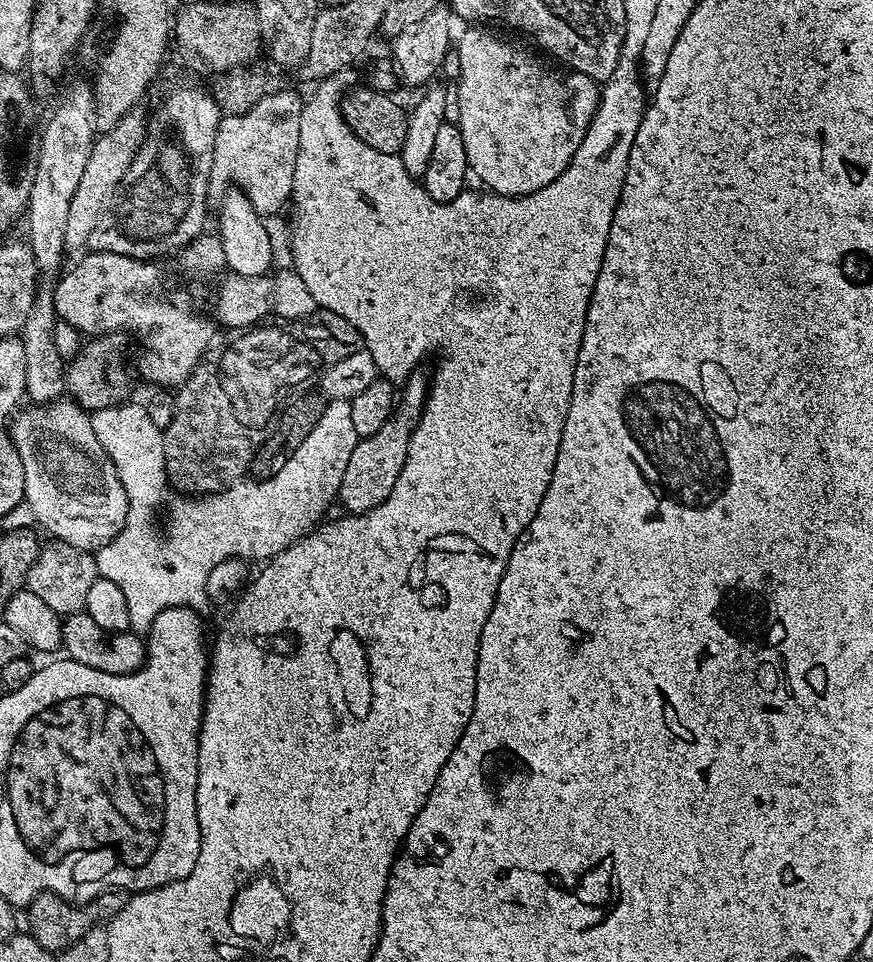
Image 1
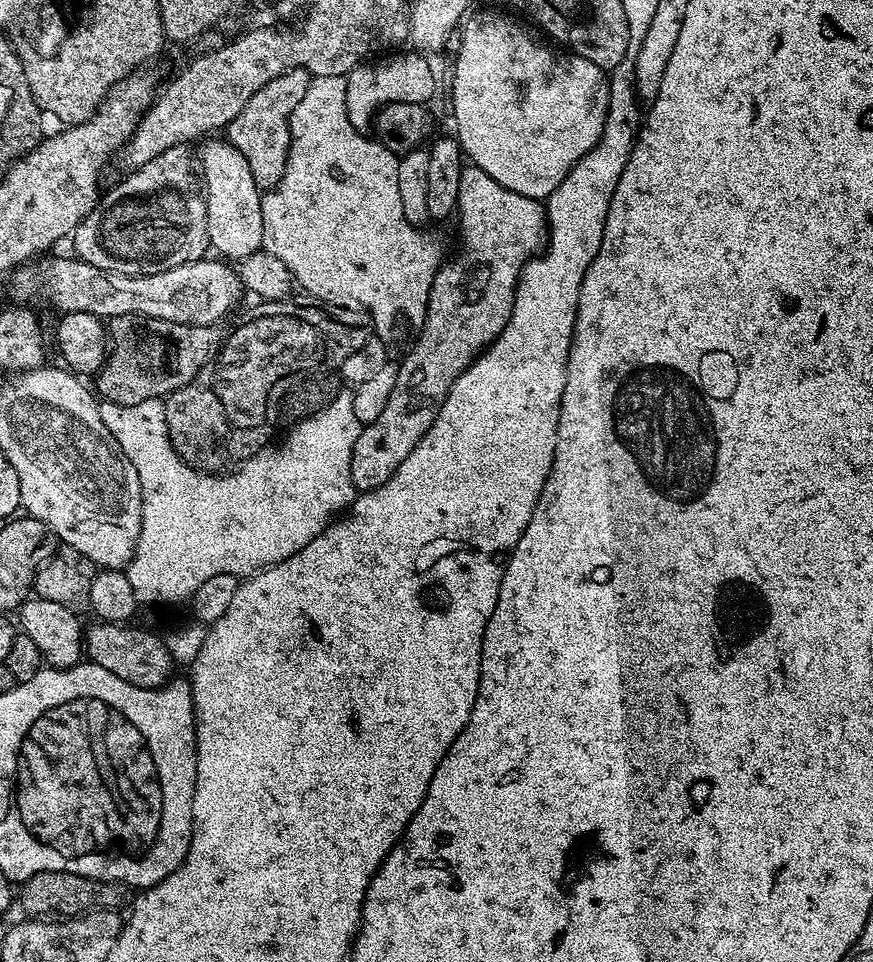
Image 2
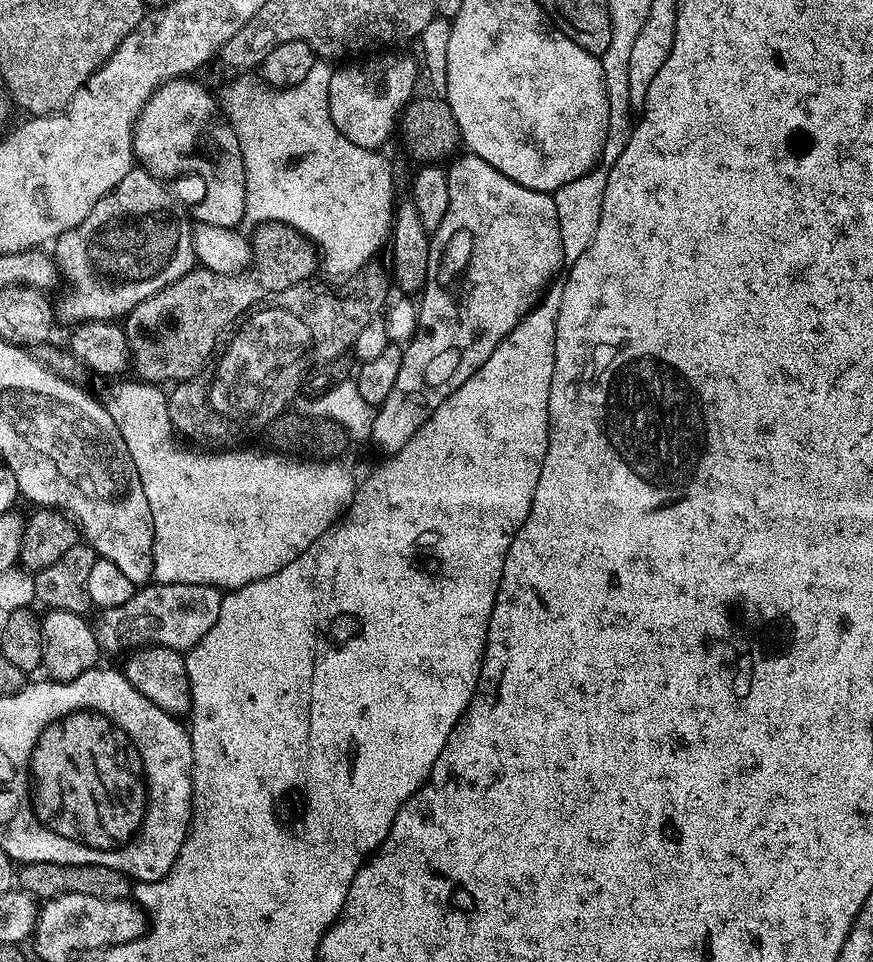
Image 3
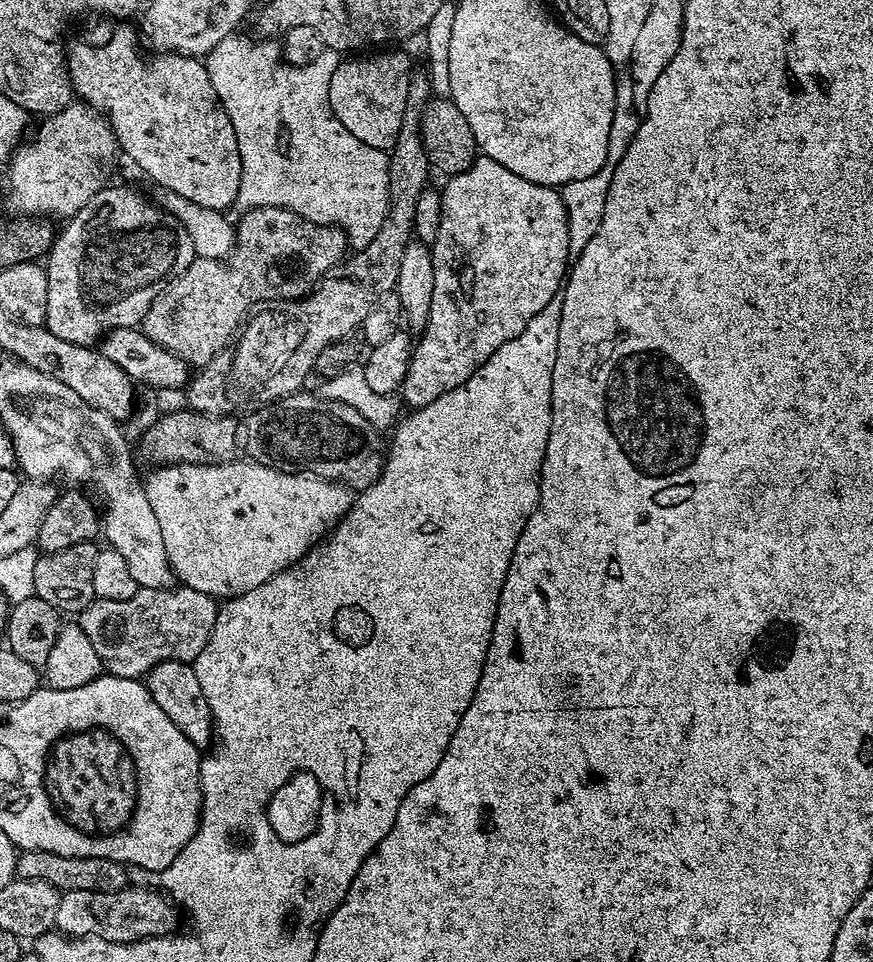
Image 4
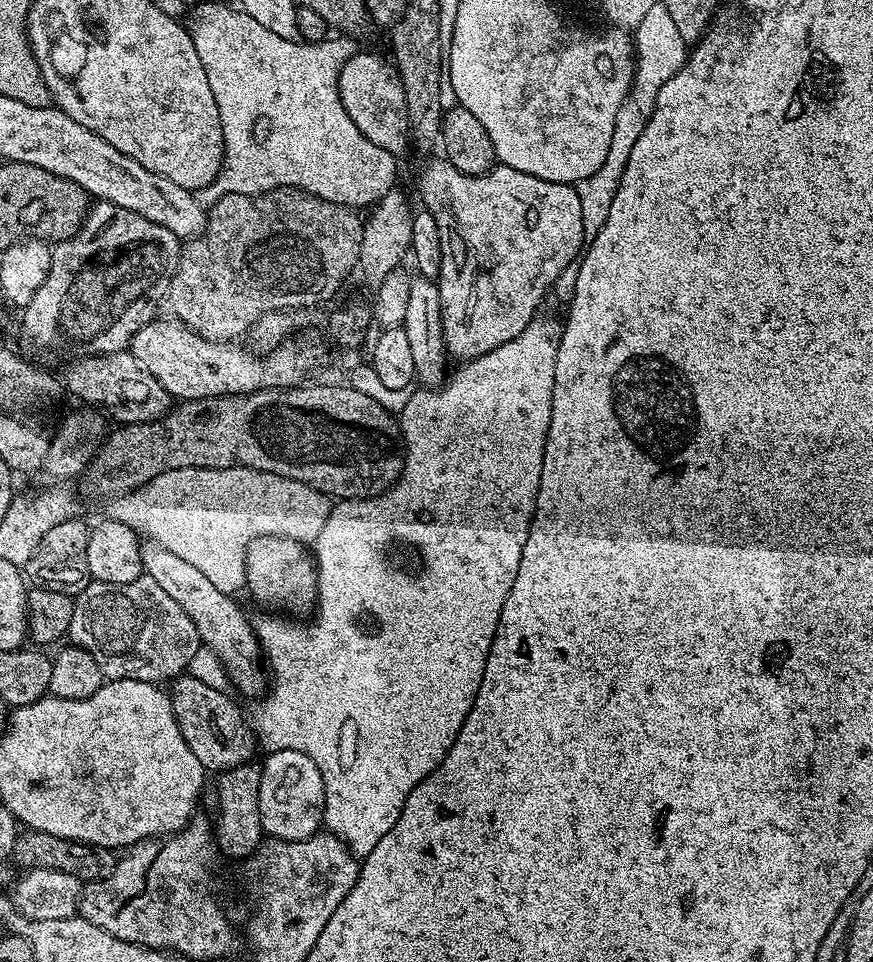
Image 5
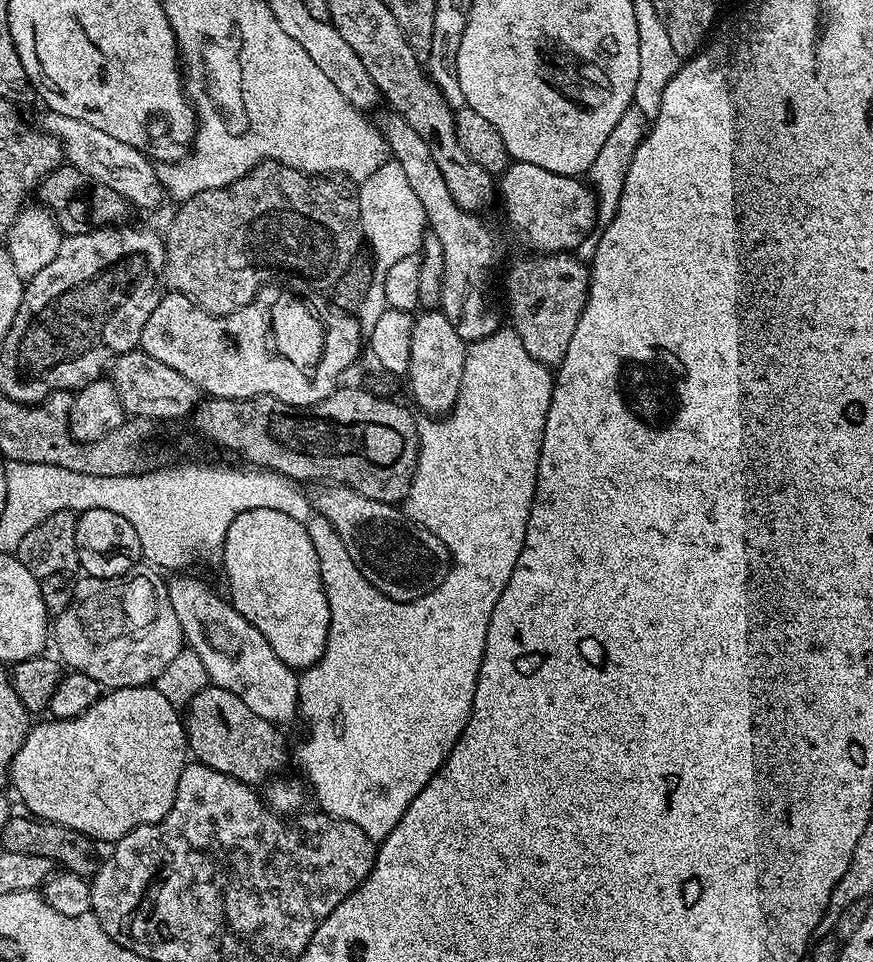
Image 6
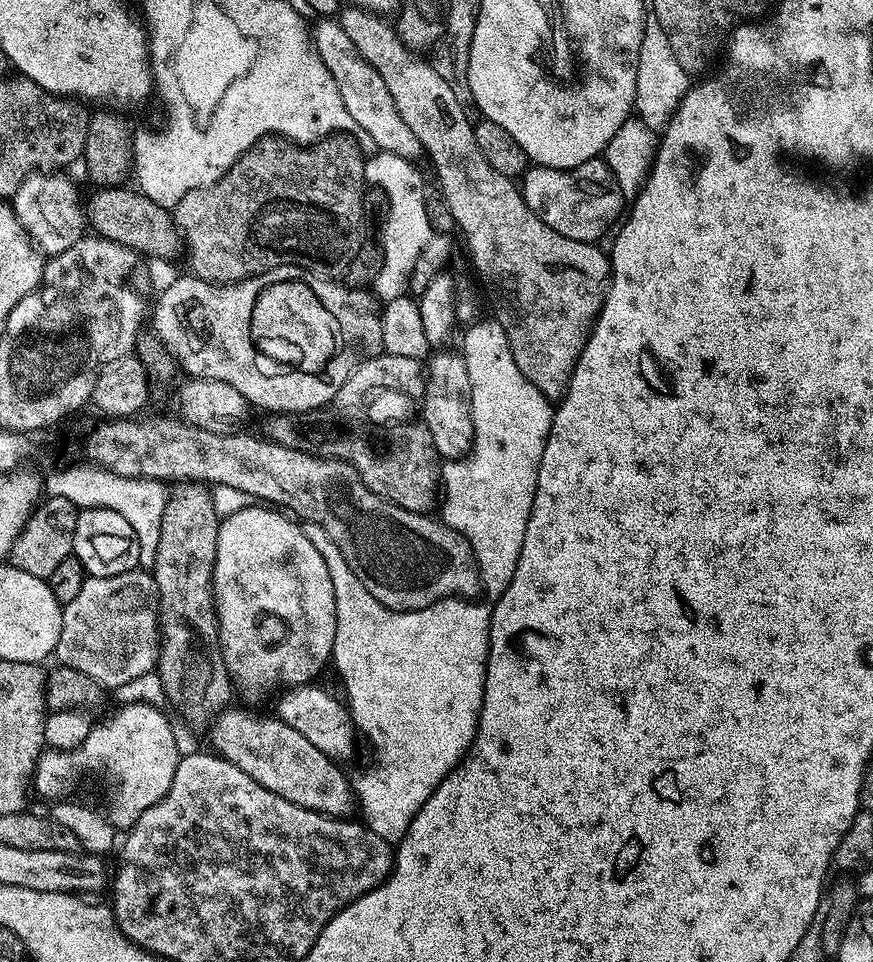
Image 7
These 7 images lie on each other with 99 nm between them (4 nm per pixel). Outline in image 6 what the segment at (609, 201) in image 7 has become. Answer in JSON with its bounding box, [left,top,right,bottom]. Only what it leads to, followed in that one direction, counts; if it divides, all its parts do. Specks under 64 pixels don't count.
[498,160,596,254]

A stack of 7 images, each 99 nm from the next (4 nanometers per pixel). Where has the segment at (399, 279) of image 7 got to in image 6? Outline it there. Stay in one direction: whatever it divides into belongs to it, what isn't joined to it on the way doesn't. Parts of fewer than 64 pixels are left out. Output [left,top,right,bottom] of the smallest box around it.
[356,162,426,333]

